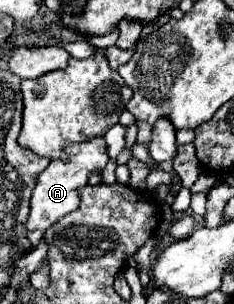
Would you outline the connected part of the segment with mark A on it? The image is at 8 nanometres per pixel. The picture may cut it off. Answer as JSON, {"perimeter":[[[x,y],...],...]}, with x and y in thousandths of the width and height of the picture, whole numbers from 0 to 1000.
{"perimeter":[[[402,451],[385,464],[359,464],[350,477],[299,477],[299,490],[282,490],[299,530],[291,536],[214,530],[197,563],[162,582],[154,622],[137,635],[128,714],[120,714],[120,740],[111,740],[137,819],[188,780],[188,760],[205,747],[222,747],[256,714],[274,714],[274,707],[308,701],[316,688],[333,688],[333,674],[342,674],[333,622],[376,609],[376,582],[393,569],[427,569],[453,549],[453,536],[462,536],[462,497],[453,490],[462,490],[462,477],[453,477],[444,451]]]}

